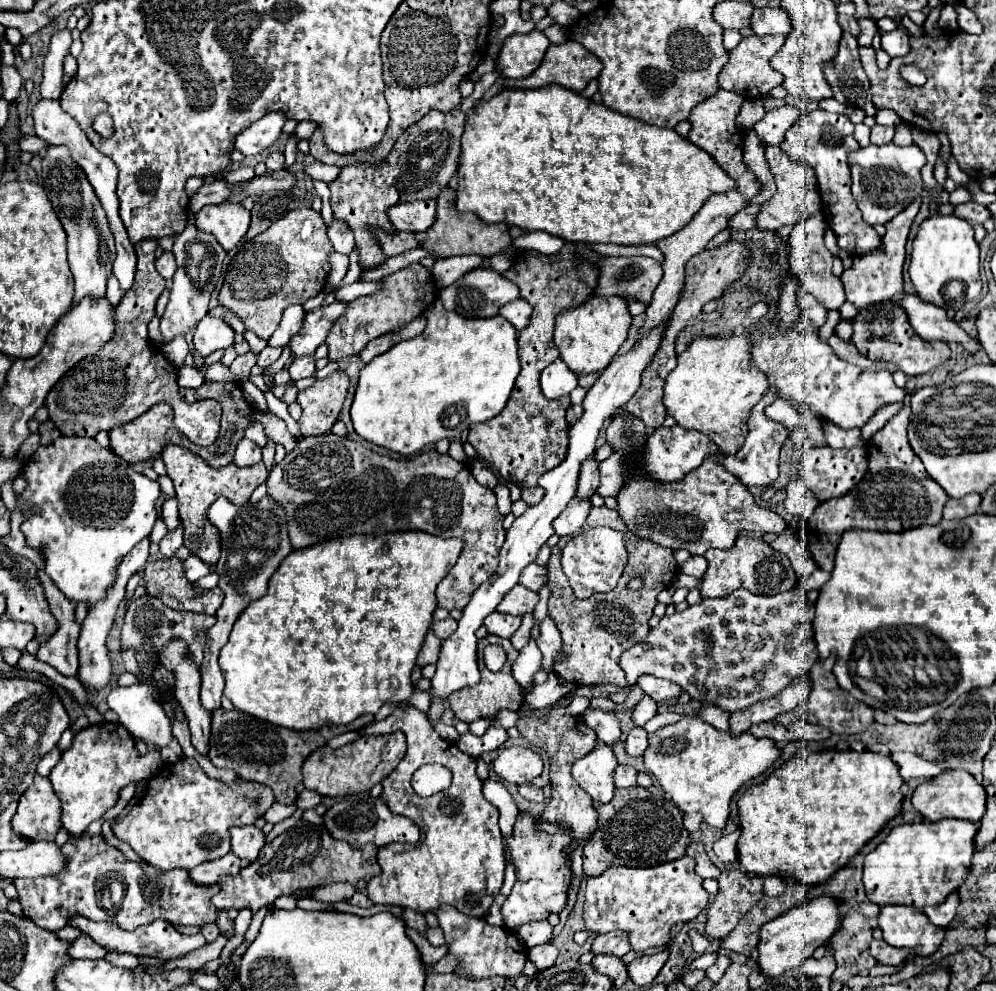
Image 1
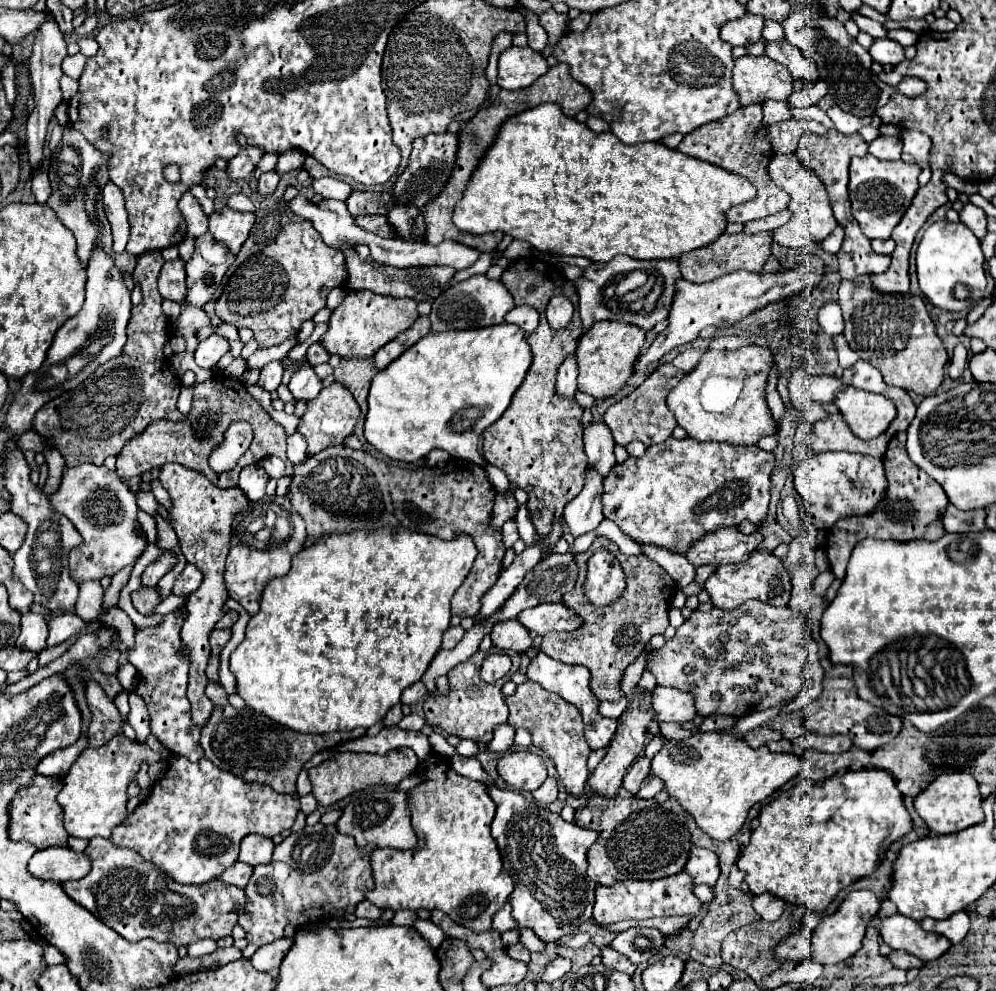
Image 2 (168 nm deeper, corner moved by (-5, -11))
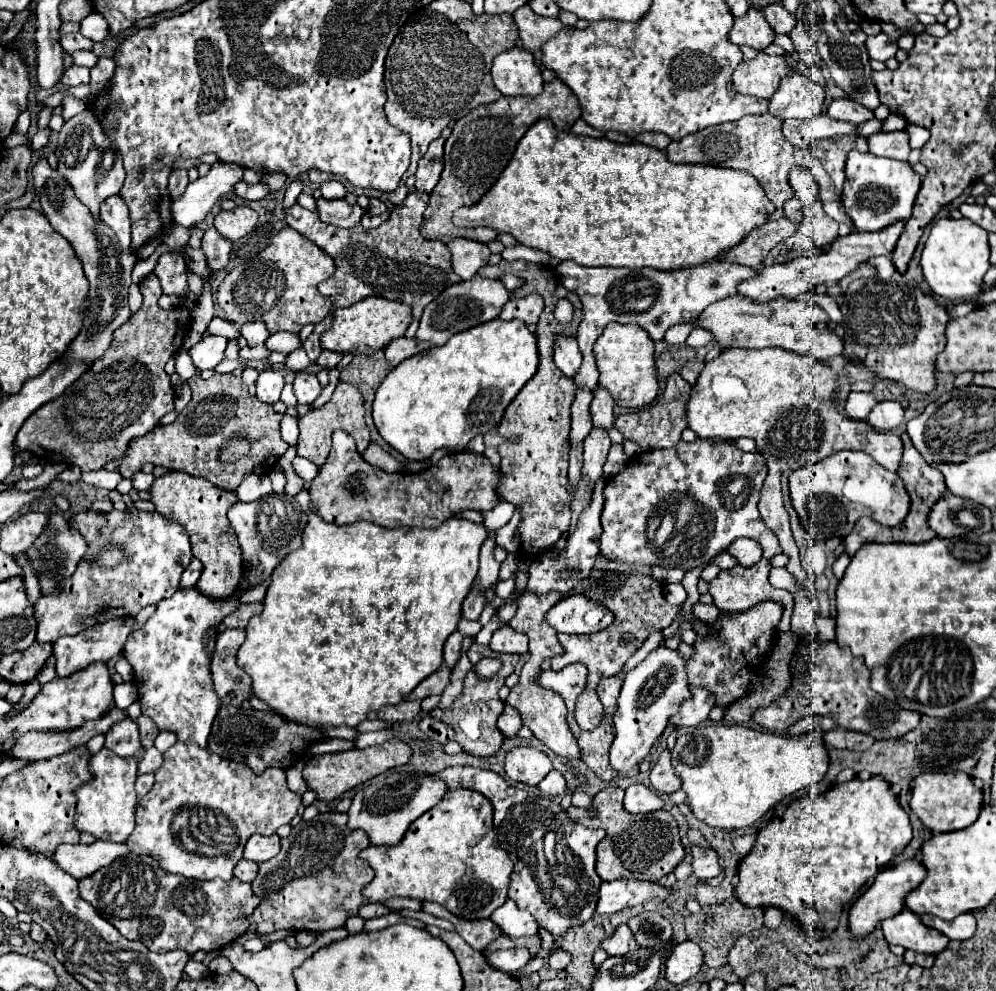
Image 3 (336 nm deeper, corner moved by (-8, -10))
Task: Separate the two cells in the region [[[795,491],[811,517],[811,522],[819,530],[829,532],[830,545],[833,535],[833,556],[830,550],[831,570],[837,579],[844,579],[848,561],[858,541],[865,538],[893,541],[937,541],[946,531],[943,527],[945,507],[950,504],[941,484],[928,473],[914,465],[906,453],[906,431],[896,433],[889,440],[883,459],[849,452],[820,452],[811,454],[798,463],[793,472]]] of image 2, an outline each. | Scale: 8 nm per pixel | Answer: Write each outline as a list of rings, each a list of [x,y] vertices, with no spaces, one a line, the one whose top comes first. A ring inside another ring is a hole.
[[[906,431],[896,433],[889,440],[888,448],[882,459],[888,481],[885,497],[877,504],[873,513],[865,516],[851,516],[840,519],[829,532],[830,545],[833,535],[833,556],[830,550],[831,570],[837,579],[844,579],[848,561],[858,541],[865,538],[893,541],[937,541],[946,531],[943,527],[945,507],[950,504],[941,484],[928,473],[914,465],[906,453]]]
[[[849,452],[811,454],[794,468],[793,483],[812,524],[826,531],[832,530],[840,519],[873,513],[888,490],[882,459]]]

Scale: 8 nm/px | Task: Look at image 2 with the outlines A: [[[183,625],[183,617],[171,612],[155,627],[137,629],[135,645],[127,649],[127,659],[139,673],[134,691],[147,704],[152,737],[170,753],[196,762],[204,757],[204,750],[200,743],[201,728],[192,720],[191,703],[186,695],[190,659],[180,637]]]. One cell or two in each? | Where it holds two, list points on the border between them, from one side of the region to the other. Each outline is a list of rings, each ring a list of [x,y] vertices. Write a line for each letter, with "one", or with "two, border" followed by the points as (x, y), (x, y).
A: one

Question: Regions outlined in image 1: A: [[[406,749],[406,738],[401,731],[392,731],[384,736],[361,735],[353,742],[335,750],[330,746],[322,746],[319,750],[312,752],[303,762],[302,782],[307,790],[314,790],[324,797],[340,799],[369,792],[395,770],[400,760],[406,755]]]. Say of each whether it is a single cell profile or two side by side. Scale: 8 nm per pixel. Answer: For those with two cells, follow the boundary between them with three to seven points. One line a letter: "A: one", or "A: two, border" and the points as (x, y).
A: one

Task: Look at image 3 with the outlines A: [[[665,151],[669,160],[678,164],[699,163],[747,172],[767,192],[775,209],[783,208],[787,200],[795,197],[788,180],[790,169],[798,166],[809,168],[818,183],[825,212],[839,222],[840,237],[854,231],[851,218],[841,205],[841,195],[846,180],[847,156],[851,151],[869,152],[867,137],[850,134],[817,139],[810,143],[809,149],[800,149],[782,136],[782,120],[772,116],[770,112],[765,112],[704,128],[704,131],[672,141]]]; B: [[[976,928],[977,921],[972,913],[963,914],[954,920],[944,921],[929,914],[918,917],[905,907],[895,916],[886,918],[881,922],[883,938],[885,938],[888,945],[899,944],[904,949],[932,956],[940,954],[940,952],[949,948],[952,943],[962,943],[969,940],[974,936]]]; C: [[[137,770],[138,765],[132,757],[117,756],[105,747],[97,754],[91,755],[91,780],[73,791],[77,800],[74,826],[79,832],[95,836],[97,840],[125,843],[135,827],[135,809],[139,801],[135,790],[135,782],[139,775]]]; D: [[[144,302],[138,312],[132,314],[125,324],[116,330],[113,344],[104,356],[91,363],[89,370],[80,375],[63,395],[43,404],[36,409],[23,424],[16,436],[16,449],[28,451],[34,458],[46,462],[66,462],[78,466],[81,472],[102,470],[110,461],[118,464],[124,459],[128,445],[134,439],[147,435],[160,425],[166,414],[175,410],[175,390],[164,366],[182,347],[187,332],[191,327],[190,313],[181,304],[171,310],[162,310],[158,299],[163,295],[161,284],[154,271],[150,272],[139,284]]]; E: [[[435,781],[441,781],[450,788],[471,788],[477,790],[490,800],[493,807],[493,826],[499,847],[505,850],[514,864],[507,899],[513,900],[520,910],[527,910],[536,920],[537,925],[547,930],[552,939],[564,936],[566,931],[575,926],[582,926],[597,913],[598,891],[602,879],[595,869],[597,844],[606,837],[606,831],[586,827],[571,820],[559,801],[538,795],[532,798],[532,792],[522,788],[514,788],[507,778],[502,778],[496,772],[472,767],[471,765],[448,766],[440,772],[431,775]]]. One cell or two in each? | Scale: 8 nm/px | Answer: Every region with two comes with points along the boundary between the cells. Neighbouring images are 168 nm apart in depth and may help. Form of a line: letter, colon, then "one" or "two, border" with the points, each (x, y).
A: two, border (809, 148), (828, 174), (836, 200), (840, 203)
B: two, border (921, 917), (920, 919), (926, 925), (940, 931), (952, 942)
C: one
D: one
E: one

